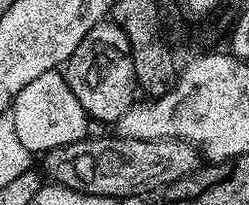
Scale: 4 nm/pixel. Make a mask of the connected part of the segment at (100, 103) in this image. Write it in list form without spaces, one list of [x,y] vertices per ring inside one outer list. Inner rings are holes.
[[[111,21],[97,23],[83,37],[65,64],[63,74],[88,118],[94,122],[97,120],[109,125],[116,124],[134,100],[133,91],[136,92],[137,86],[130,42],[127,41],[125,31]]]

